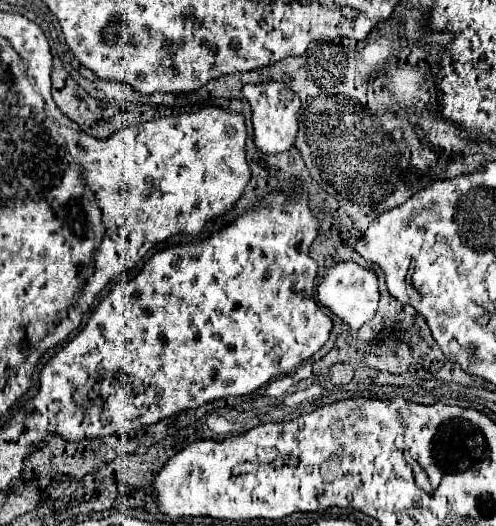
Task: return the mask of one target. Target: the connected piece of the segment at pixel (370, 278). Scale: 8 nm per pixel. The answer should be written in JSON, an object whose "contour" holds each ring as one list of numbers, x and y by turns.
{"contour":[[344,261,326,271,322,283,318,285,318,301,336,313,342,321,350,325,350,329,360,329,366,321,370,321,378,311,380,289,378,279,372,269,364,269,354,261]]}

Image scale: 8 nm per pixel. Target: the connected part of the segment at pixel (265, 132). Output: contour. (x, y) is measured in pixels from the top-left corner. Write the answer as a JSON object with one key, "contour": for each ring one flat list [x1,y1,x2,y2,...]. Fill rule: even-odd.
{"contour":[[268,81,268,83,248,83,242,87,244,97,250,103,252,111,252,125,254,125,254,143,264,153,284,153,294,147,296,133,298,133,298,119,296,113,300,109,298,95,286,87,282,81]]}

